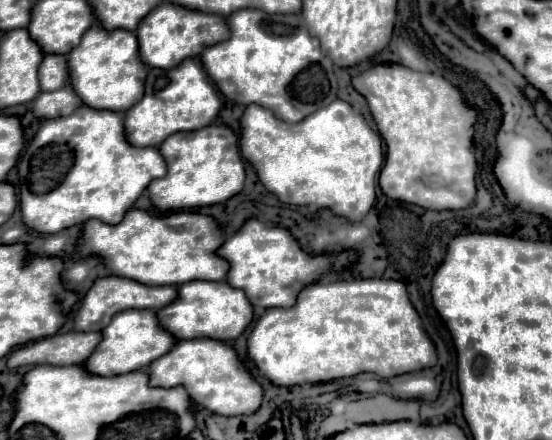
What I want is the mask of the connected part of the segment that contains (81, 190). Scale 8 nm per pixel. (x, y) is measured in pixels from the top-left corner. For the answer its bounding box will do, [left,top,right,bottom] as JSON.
[16,106,166,234]

